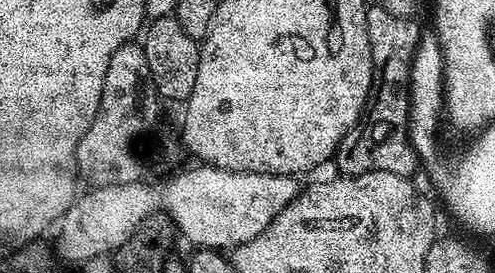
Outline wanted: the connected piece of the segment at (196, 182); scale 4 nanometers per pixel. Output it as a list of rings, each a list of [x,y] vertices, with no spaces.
[[[195,165],[191,169],[180,170],[183,177],[183,203],[170,210],[180,236],[183,235],[199,249],[234,249],[245,241],[257,237],[272,221],[290,205],[301,190],[301,183],[293,175],[270,175],[269,173],[249,173],[248,171],[230,171],[220,167]]]

